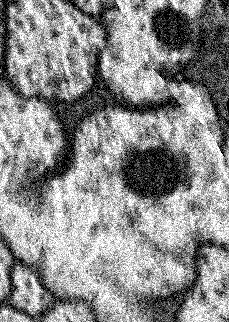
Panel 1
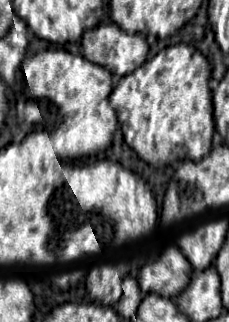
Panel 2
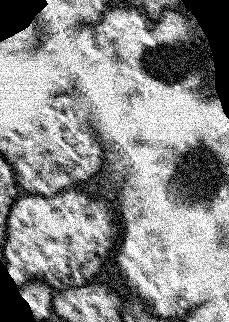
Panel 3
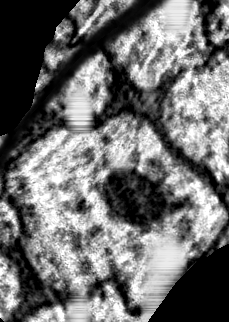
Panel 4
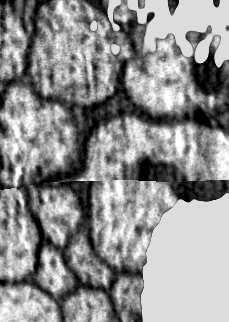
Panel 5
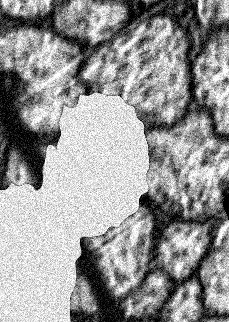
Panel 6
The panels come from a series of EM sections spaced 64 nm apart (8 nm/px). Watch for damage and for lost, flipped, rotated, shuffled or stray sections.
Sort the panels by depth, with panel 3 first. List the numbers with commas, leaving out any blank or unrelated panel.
3, 4, 1, 5, 6, 2

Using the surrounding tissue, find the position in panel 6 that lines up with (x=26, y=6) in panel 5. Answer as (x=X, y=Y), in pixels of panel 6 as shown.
(x=197, y=31)

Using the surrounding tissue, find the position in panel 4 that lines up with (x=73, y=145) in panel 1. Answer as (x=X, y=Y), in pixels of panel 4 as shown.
(x=102, y=120)

